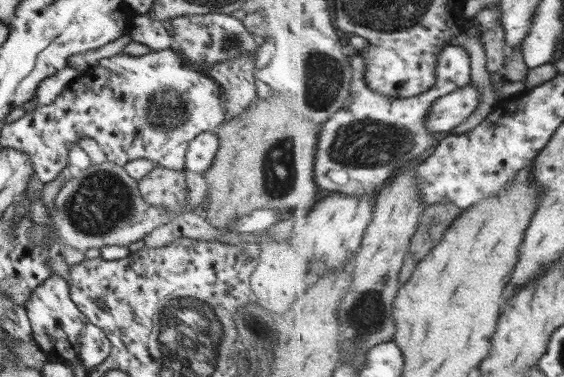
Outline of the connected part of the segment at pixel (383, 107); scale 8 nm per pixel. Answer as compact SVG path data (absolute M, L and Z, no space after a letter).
M458 45L446 46L438 56L438 82L430 90L413 98L391 98L390 95L375 92L366 83L366 62L360 50L347 48L352 61L354 76L349 98L345 106L321 126L318 152L315 154L315 181L322 194L333 192L355 194L378 192L401 170L416 168L436 148L441 138L435 138L435 132L426 127L426 116L433 108L435 101L447 96L469 84L472 84L472 57L465 48Z

